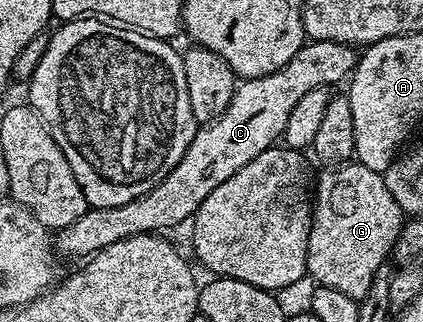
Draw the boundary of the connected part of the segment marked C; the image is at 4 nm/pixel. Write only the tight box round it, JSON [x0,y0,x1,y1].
[55,40,358,260]

